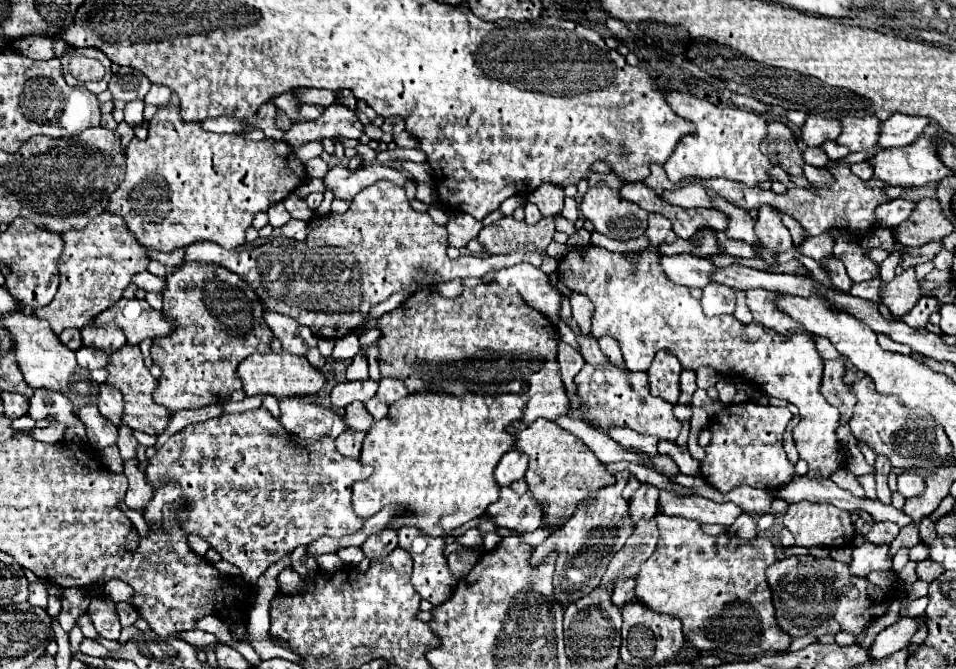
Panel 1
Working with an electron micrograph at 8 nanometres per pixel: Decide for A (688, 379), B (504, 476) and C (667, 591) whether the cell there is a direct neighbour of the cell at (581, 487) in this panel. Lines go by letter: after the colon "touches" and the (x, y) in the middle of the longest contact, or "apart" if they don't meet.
A: apart
B: touches (526, 455)
C: apart

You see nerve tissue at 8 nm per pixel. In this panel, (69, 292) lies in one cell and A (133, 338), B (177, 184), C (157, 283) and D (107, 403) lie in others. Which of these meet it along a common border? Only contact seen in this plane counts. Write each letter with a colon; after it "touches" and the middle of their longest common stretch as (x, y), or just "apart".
A: touches (104, 310)
B: touches (127, 227)
C: touches (137, 273)
D: apart

